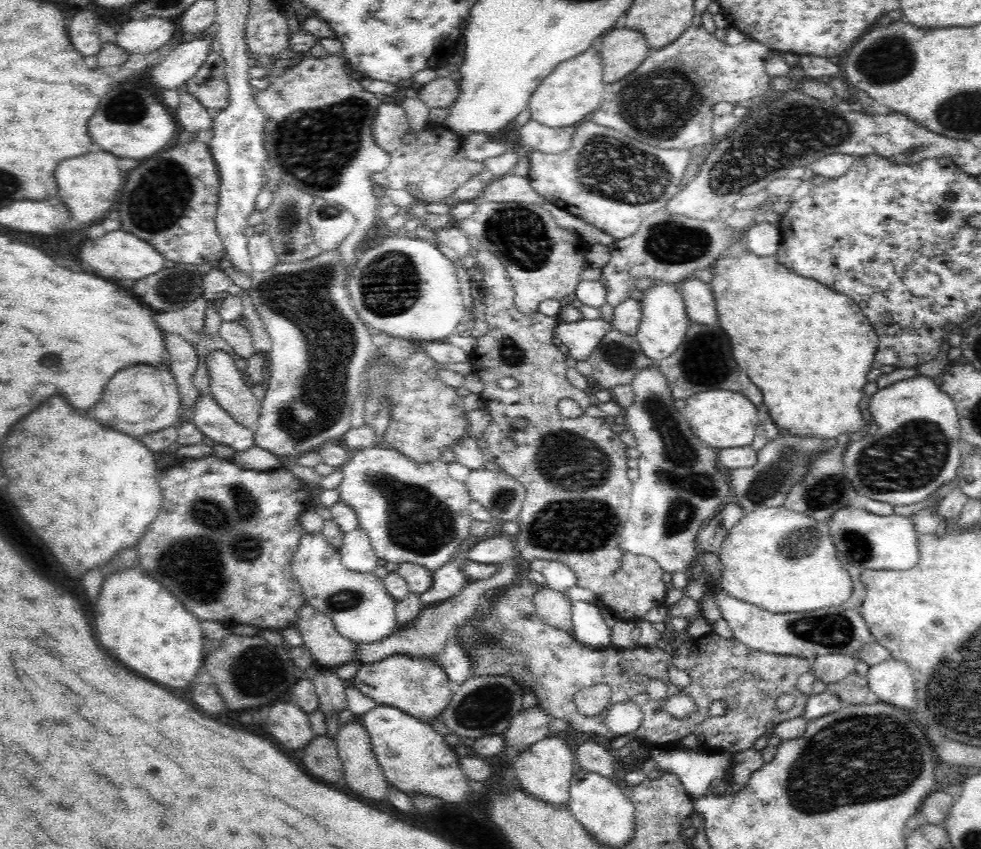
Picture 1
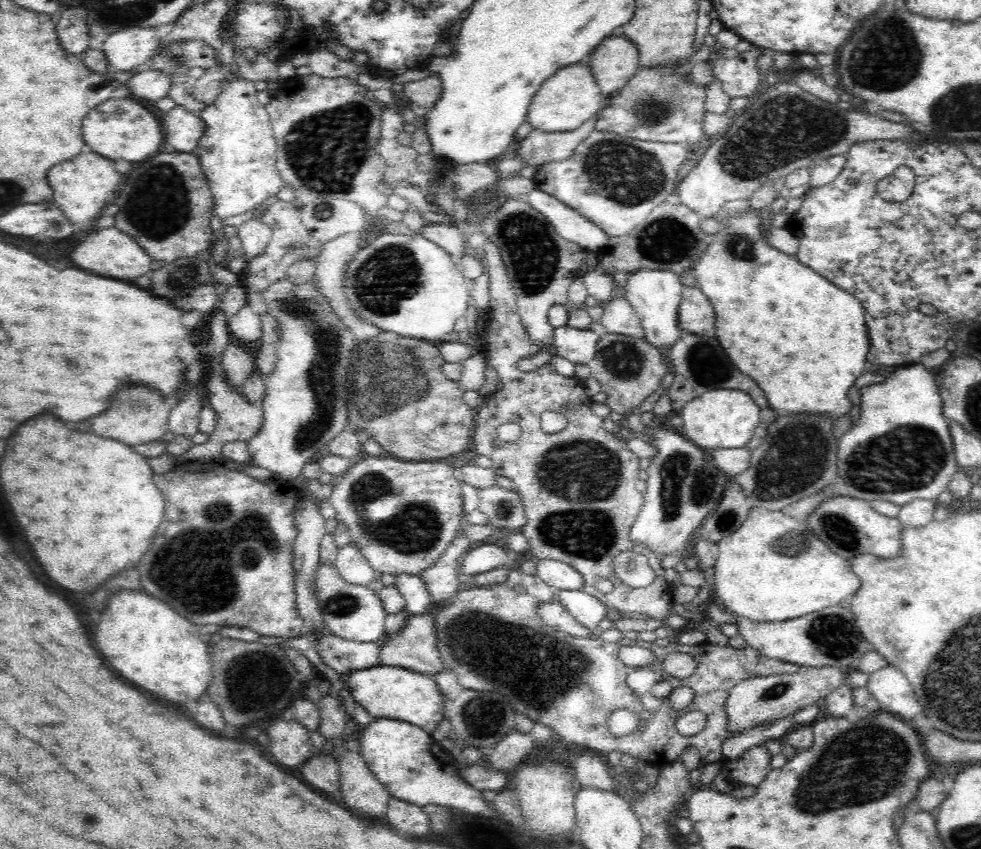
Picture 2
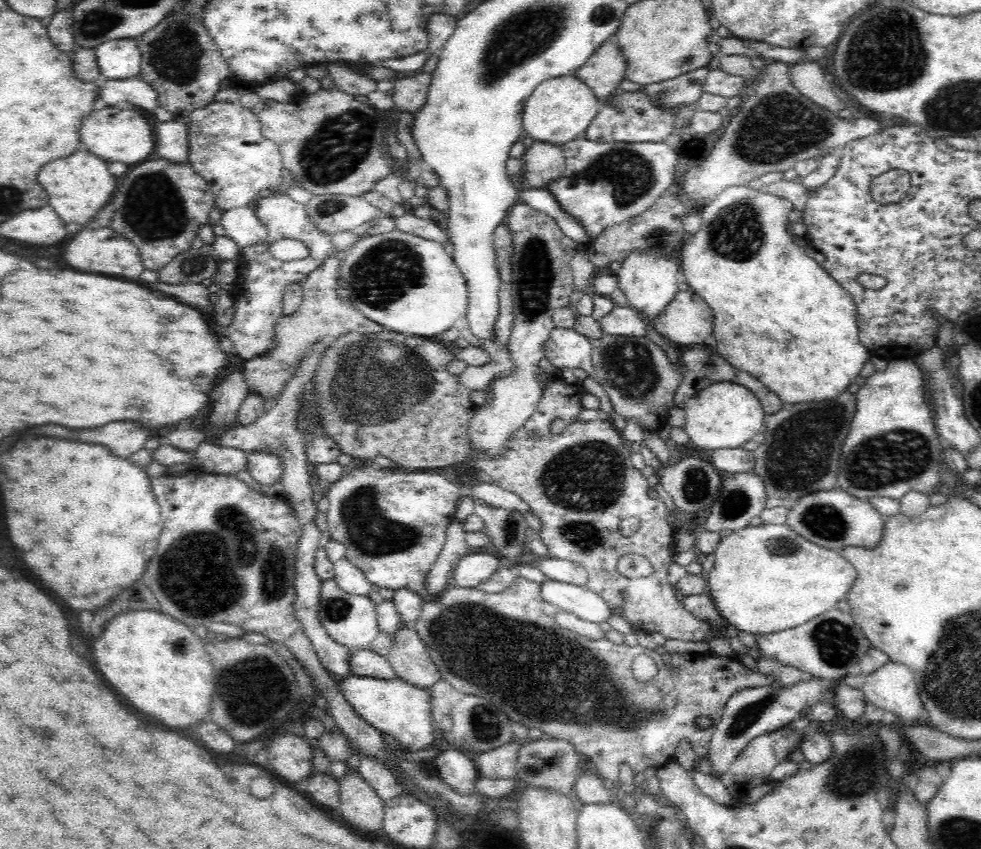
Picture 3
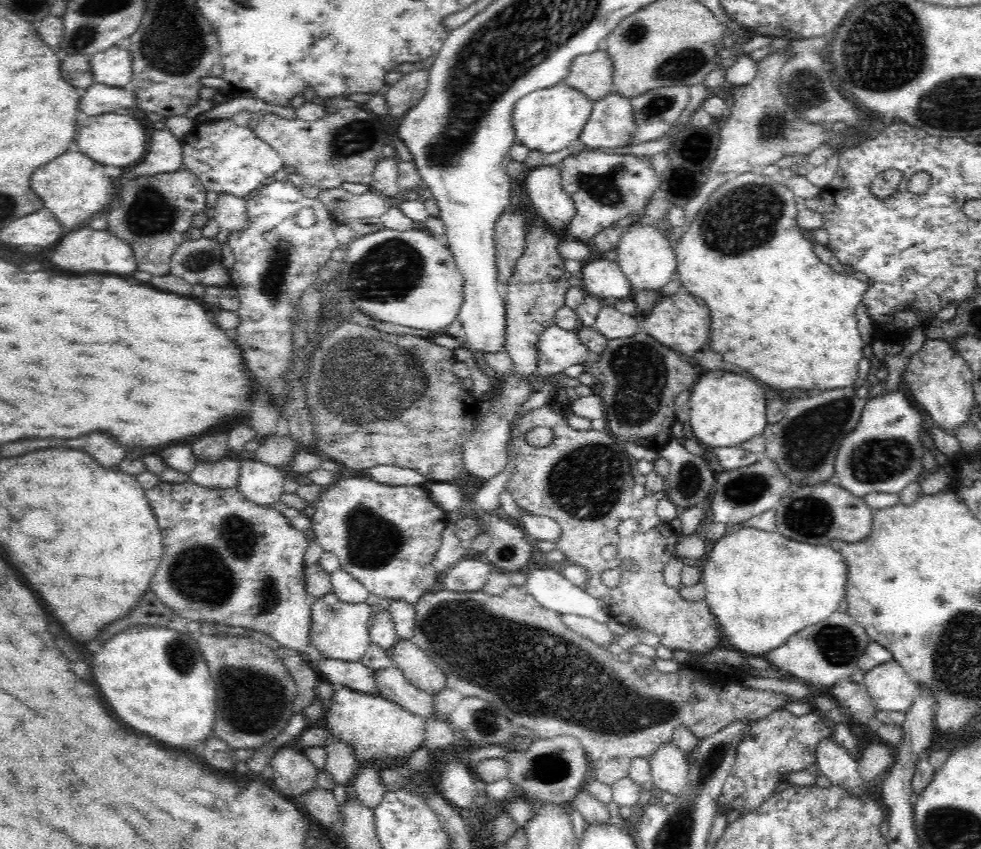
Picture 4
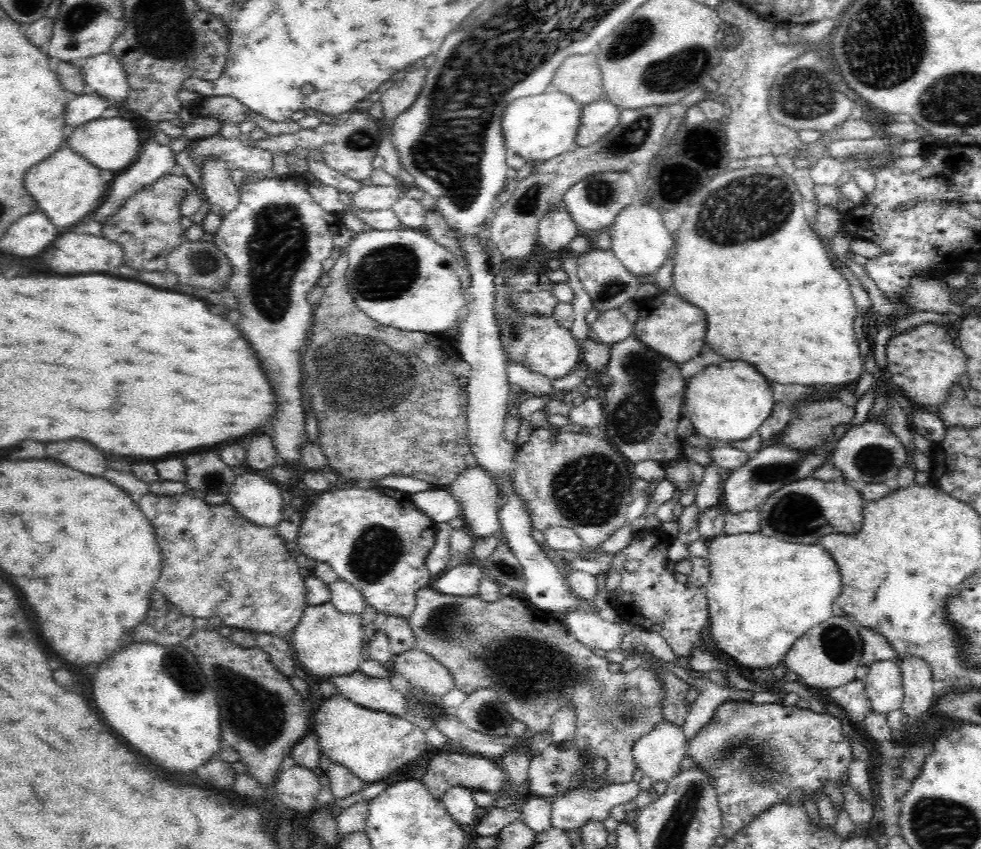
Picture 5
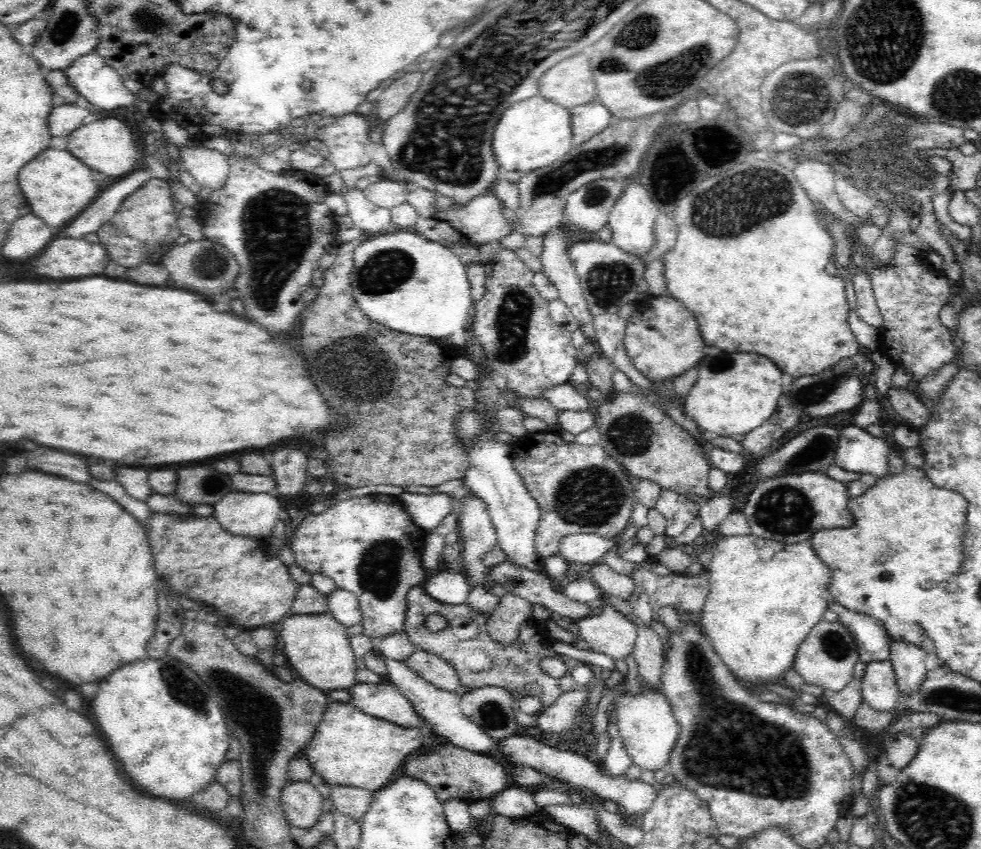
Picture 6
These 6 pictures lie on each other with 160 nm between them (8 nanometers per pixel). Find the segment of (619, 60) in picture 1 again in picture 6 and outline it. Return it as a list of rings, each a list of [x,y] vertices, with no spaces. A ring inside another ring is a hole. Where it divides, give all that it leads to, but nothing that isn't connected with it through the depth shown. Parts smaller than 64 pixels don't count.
[[[589,51],[579,52],[546,71],[540,80],[538,96],[568,110],[595,102],[598,90],[590,64],[591,54],[586,54]]]

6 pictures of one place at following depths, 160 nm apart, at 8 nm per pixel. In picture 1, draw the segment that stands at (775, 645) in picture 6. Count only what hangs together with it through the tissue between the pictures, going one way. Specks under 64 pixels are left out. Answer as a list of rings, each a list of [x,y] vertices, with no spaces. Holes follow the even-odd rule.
[[[784,505],[747,511],[723,540],[718,552],[723,565],[722,591],[773,614],[806,613],[841,606],[854,592],[855,573],[839,559],[828,522],[820,522]]]

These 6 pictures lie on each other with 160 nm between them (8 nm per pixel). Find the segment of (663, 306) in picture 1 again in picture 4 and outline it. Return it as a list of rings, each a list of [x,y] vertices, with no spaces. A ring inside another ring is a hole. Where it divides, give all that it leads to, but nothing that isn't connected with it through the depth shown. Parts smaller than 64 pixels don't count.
[[[633,224],[622,234],[617,248],[617,263],[631,284],[633,293],[642,290],[658,291],[672,281],[672,276],[677,274],[677,258],[674,244],[666,237],[667,229],[660,226],[644,226]]]

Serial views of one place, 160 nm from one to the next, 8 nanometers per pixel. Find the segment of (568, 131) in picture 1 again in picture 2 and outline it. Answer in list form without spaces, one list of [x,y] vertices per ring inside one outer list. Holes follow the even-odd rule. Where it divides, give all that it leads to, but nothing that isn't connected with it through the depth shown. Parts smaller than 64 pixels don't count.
[[[588,120],[570,132],[548,133],[533,129],[522,140],[516,154],[538,171],[543,164],[569,157],[592,134],[592,130],[595,130],[594,120]]]

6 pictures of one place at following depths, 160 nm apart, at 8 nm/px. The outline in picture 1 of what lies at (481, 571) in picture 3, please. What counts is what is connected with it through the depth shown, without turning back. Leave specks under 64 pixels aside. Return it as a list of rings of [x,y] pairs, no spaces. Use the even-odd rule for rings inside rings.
[[[506,534],[480,541],[469,552],[468,560],[488,565],[510,563],[518,555],[513,538]]]

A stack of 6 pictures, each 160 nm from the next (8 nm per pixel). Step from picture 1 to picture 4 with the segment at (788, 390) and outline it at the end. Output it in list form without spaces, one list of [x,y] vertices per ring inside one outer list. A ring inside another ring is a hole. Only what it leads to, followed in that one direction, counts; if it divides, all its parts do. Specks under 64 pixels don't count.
[[[752,172],[742,174],[734,178],[732,182],[728,178],[720,188],[710,196],[708,204],[700,210],[690,222],[689,230],[685,232],[676,244],[674,252],[678,261],[676,272],[681,287],[688,290],[695,297],[700,297],[710,308],[712,332],[710,332],[710,344],[712,350],[720,352],[724,356],[724,362],[738,366],[740,370],[746,370],[750,376],[762,380],[764,384],[772,388],[782,388],[782,390],[792,390],[792,388],[802,388],[810,390],[814,384],[822,390],[832,390],[832,388],[848,388],[853,386],[858,378],[858,364],[864,358],[864,342],[858,331],[858,319],[856,319],[856,308],[860,304],[869,283],[862,276],[851,274],[850,272],[836,273],[824,264],[814,252],[813,245],[806,239],[800,227],[796,223],[800,201],[798,197],[787,186],[776,182],[772,176],[756,176]]]

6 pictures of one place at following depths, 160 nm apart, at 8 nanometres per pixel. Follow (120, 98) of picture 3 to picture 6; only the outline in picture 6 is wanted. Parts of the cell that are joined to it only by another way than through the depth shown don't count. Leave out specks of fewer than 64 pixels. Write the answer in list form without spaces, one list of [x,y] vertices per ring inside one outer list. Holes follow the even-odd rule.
[[[58,102],[52,109],[48,120],[51,136],[54,138],[68,137],[82,126],[86,116],[90,116],[88,108],[75,106],[75,104],[64,105]]]

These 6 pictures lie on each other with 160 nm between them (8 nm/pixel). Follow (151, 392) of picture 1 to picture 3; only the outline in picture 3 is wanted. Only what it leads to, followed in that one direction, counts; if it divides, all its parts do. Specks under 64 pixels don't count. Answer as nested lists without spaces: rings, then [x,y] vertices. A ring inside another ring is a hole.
[[[110,422],[106,426],[96,426],[94,430],[74,430],[74,438],[80,438],[82,442],[106,444],[116,456],[127,459],[144,448],[148,434],[150,432],[138,422]]]

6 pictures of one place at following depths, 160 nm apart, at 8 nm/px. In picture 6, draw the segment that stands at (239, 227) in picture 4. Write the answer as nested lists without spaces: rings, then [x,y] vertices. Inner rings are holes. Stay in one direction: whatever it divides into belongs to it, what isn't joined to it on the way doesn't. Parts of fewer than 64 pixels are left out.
[[[203,146],[182,147],[180,158],[182,169],[192,174],[203,188],[220,190],[226,184],[231,168],[226,154]]]

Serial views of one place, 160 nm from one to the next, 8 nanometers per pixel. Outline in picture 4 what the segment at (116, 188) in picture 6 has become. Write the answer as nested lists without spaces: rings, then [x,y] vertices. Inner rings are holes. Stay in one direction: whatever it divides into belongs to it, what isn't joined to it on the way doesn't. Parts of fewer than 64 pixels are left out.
[[[168,128],[154,130],[147,140],[145,156],[134,165],[134,178],[182,169],[184,155],[181,141]]]

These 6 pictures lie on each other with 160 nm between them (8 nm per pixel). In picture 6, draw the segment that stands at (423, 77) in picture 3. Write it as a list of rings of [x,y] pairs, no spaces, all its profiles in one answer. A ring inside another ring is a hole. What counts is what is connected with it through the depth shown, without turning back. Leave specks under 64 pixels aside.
[[[408,72],[402,78],[394,80],[390,88],[386,88],[374,104],[378,108],[378,116],[388,121],[402,111],[410,103],[414,92],[418,90],[420,80],[422,80],[422,72]]]

